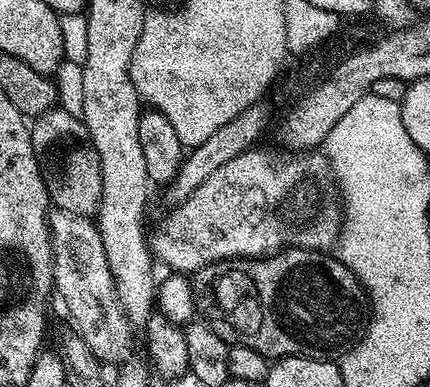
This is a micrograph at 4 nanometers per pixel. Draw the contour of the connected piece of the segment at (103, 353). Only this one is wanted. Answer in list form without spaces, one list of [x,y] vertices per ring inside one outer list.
[[[59,210],[49,215],[48,227],[52,229],[55,295],[64,299],[64,308],[76,323],[75,331],[83,337],[97,359],[105,365],[123,365],[127,361],[124,359],[132,352],[134,325],[116,302],[116,287],[112,271],[108,268],[106,246],[102,246],[99,227],[91,219]]]

